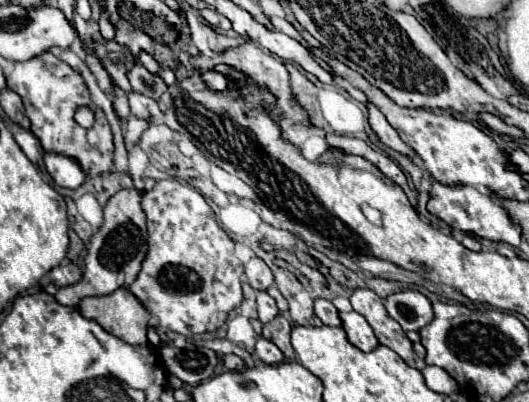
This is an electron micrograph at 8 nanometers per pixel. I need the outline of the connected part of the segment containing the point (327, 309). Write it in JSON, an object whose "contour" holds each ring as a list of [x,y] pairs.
{"contour":[[[316,299],[314,301],[314,315],[324,323],[324,325],[342,325],[338,309],[326,301],[326,299]]]}

